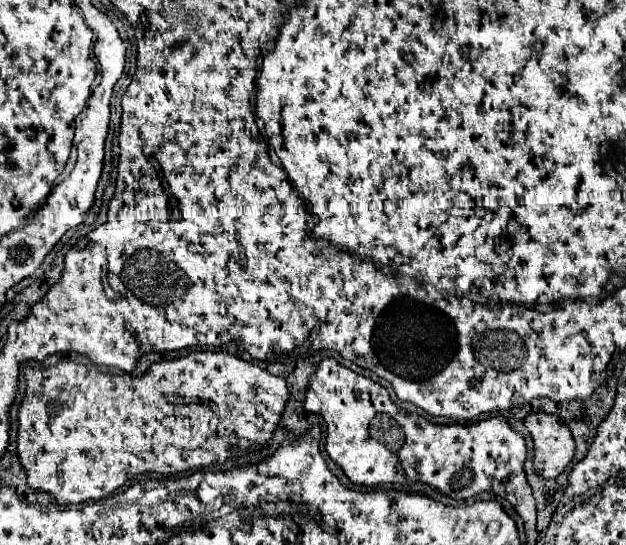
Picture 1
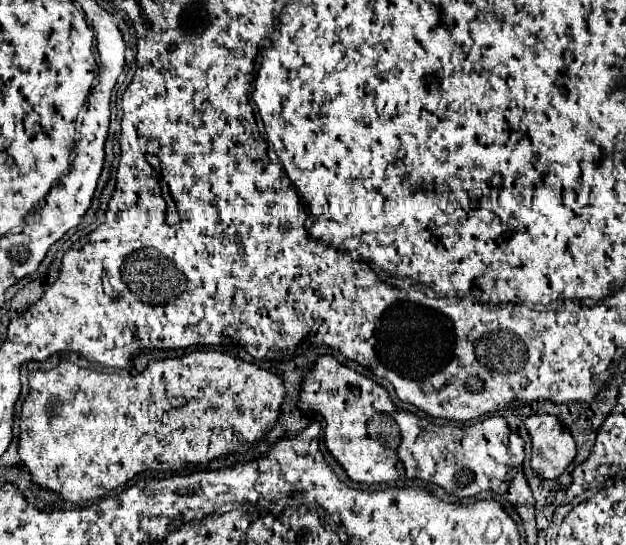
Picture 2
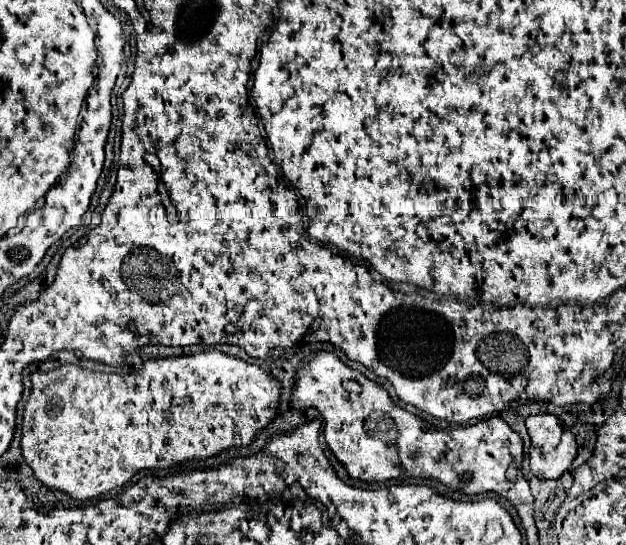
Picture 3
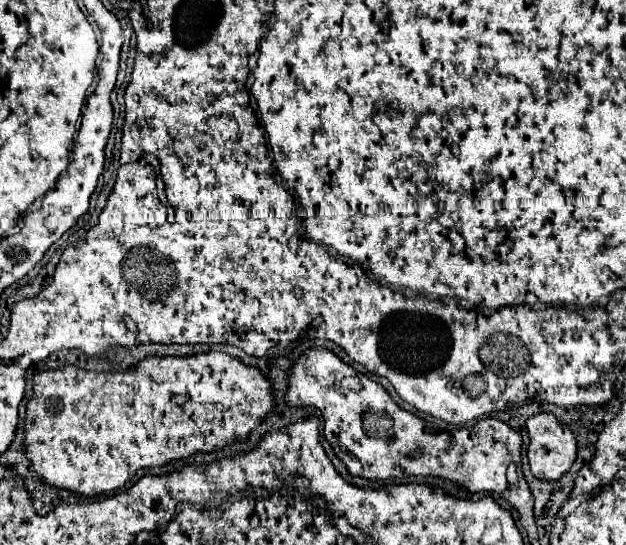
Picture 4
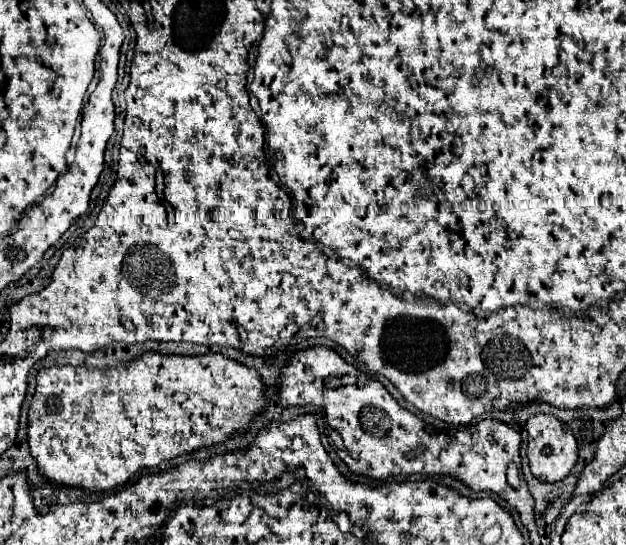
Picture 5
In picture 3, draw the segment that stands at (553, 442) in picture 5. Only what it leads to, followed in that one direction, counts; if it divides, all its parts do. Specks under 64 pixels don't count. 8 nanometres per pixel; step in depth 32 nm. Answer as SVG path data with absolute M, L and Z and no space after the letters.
M536 414L526 418L532 440L530 468L536 478L558 480L576 458L576 438L554 414Z

